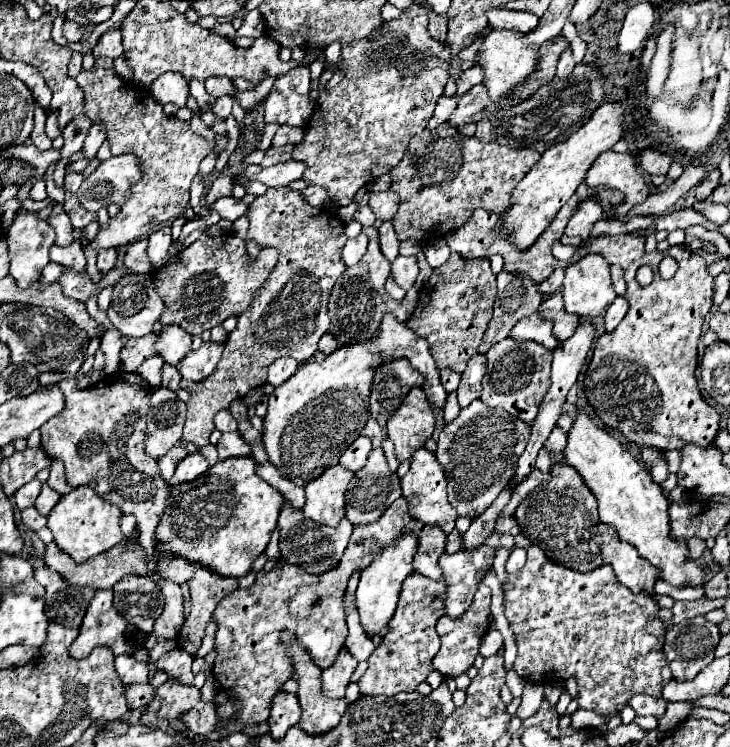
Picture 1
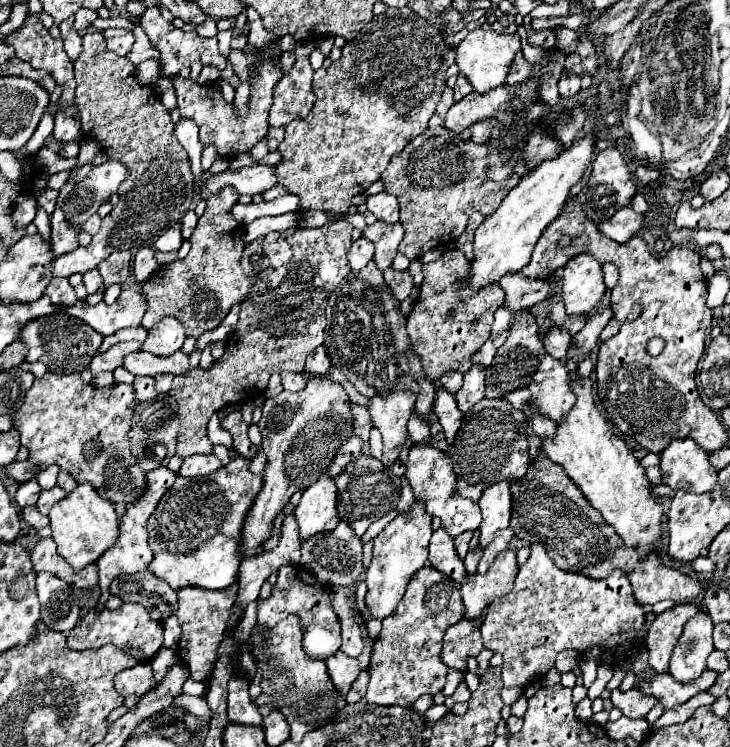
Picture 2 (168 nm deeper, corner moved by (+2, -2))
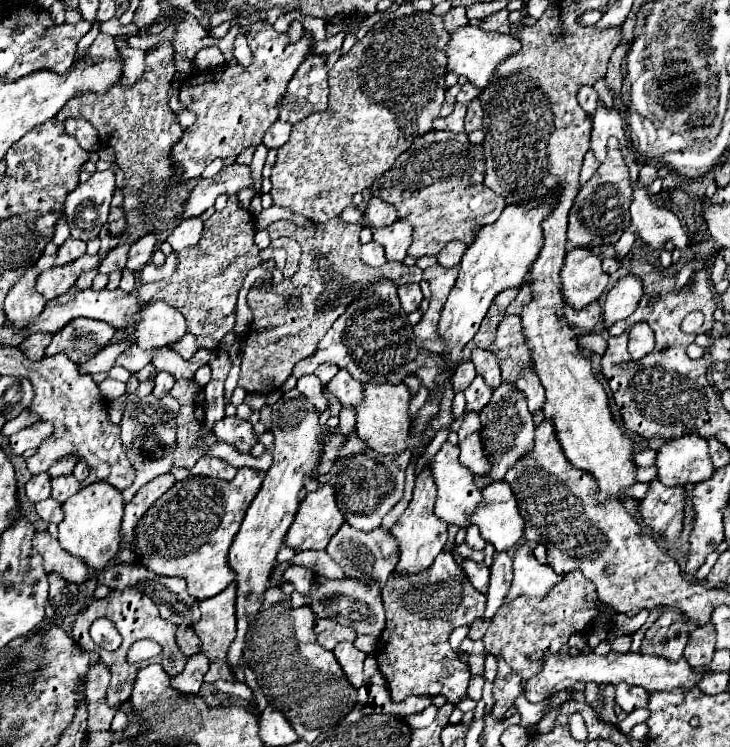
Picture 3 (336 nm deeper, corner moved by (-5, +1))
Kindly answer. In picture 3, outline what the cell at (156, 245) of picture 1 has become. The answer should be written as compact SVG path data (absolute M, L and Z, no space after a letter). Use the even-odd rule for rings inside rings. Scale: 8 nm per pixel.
M200 217L186 219L186 221L182 221L180 225L174 227L174 231L168 235L166 241L172 245L172 249L176 253L180 253L182 249L188 249L188 247L192 247L192 245L198 243L202 227L204 227L204 223L202 223Z

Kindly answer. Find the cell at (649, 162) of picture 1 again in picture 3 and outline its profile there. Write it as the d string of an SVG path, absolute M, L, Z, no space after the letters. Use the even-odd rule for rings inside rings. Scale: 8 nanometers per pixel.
M644 165L644 167L640 169L638 181L640 181L644 187L650 187L656 177L658 177L658 175L656 175L656 167L654 167L654 165Z

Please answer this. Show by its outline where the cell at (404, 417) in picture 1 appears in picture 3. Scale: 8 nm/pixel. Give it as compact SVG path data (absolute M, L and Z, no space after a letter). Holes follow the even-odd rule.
M364 383L364 401L356 411L356 433L374 451L382 455L400 455L406 449L410 433L410 391L404 383Z

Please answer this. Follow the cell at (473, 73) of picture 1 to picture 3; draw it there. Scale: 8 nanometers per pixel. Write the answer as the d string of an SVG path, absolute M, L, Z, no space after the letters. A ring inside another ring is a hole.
M466 83L466 85L460 89L460 93L458 93L458 103L468 105L468 103L472 103L478 95L480 95L480 89L476 89L472 83Z

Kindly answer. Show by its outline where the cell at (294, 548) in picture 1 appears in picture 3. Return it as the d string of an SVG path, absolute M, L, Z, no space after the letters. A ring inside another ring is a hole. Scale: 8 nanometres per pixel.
M344 523L338 529L338 533L330 539L326 551L344 569L348 577L356 577L356 579L384 579L386 583L386 579L392 575L398 563L398 543L394 543L390 531L382 527L364 533L364 531L354 531L354 527L348 527L348 523Z

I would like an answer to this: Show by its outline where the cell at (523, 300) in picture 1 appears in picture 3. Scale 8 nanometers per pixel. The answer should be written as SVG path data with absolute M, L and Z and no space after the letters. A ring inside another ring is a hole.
M474 349L472 361L476 365L476 373L480 377L484 377L484 383L488 383L488 387L494 391L502 383L500 365L498 365L496 357L492 353L486 353L486 349Z

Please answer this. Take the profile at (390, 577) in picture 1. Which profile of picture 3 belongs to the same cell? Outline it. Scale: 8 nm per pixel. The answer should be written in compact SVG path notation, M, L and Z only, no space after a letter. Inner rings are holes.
M424 467L416 475L414 497L412 497L408 509L400 515L396 525L390 529L390 533L398 539L398 545L400 545L400 561L398 561L398 567L396 567L398 573L420 573L420 571L428 569L448 541L448 523L434 515L436 491L438 489L436 489L434 477L430 475L430 469Z

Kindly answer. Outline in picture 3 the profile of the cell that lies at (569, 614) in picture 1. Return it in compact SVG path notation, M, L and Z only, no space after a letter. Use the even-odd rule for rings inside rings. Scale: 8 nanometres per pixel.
M570 571L564 579L544 597L522 597L502 605L490 621L486 635L482 637L486 645L486 653L500 655L518 673L524 681L530 675L538 673L542 667L542 657L550 653L558 653L570 639L572 633L590 631L600 621L602 615L596 611L596 587L590 579L582 575L582 571Z

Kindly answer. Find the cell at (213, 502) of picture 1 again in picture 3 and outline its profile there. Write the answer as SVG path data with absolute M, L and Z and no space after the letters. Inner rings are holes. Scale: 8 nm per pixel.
M238 469L232 481L222 481L214 477L188 477L184 481L176 481L148 511L146 517L138 521L134 531L134 553L138 561L150 571L166 577L184 577L188 581L188 591L194 599L210 599L224 591L234 575L228 567L228 549L240 529L244 513L252 499L258 495L262 483L262 473L250 469Z

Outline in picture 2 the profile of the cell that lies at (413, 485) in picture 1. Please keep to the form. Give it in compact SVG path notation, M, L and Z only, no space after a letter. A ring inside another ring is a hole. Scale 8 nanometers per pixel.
M413 446L409 452L407 472L405 472L411 490L415 494L415 500L421 500L425 504L425 510L429 516L437 516L443 524L443 528L455 538L465 530L475 530L481 524L481 510L475 502L467 498L455 496L455 472L453 464L447 458L445 452L433 448L433 446Z

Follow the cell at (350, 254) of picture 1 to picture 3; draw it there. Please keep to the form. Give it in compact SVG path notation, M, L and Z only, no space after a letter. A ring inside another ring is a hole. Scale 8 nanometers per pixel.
M370 241L370 243L362 245L362 261L370 267L382 267L386 263L382 245L378 245L376 241Z

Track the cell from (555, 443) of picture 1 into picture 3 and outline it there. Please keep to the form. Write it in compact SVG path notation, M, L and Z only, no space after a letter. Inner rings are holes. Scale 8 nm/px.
M528 371L526 375L520 377L520 389L528 397L528 409L532 413L540 411L544 405L544 387L542 387L542 383L534 371Z

